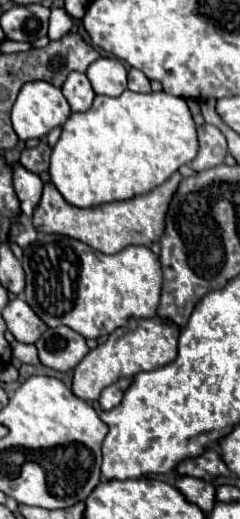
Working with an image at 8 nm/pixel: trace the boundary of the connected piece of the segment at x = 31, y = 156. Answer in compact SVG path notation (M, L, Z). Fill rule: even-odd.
M42 141L38 147L34 149L24 149L22 157L20 157L20 165L24 165L28 171L40 173L40 167L48 167L50 165L50 157L42 157L42 155L50 155L52 149Z

